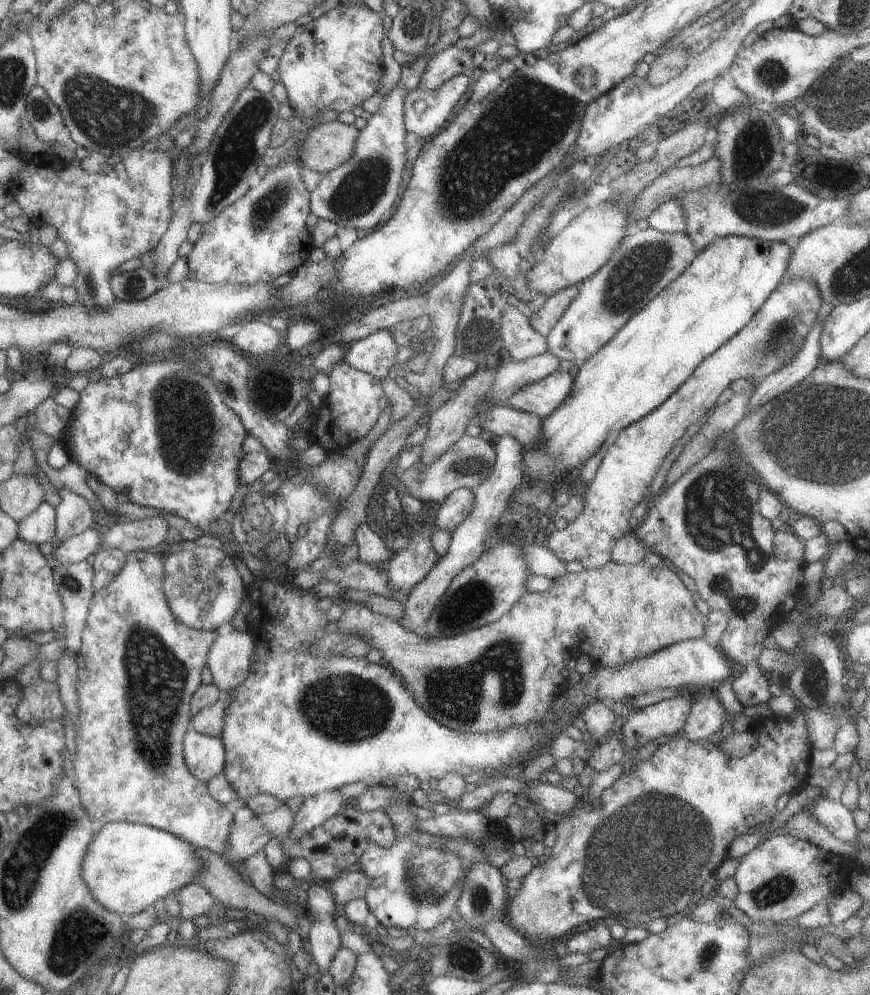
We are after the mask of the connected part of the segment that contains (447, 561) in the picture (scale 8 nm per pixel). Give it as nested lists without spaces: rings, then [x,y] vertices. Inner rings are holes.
[[[499,436],[497,444],[495,444],[495,460],[493,460],[493,470],[489,474],[489,478],[479,484],[473,492],[475,492],[475,506],[471,510],[471,514],[453,530],[451,534],[451,542],[449,548],[445,552],[445,556],[433,566],[433,570],[429,570],[429,574],[417,582],[411,590],[409,590],[409,598],[405,602],[405,614],[399,620],[399,624],[405,630],[415,630],[419,624],[427,622],[431,612],[435,610],[435,604],[439,602],[439,598],[445,594],[447,586],[451,584],[451,580],[463,572],[467,566],[471,566],[487,548],[487,540],[489,536],[497,530],[499,526],[499,516],[507,510],[507,502],[511,498],[511,492],[517,490],[523,482],[525,482],[525,464],[523,464],[523,444],[515,438],[515,436]]]

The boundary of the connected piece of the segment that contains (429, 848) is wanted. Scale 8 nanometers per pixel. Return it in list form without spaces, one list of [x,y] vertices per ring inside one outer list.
[[[489,822],[479,840],[437,838],[425,832],[409,832],[389,848],[367,844],[359,856],[359,872],[369,878],[365,902],[379,924],[393,928],[415,928],[429,932],[447,918],[455,918],[455,906],[461,898],[461,878],[473,864],[487,862],[487,842],[513,844],[511,834],[501,822]]]

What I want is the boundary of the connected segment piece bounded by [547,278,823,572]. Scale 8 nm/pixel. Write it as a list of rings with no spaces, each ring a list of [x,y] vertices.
[[[785,278],[769,294],[757,314],[751,316],[747,326],[735,332],[723,346],[707,356],[691,376],[657,406],[651,414],[625,426],[609,448],[595,472],[595,478],[585,488],[585,508],[563,530],[549,530],[547,548],[563,562],[581,562],[583,570],[597,570],[611,562],[611,548],[619,538],[633,532],[629,516],[631,508],[643,502],[643,492],[659,482],[655,472],[663,470],[677,452],[679,444],[691,434],[695,426],[705,420],[705,410],[715,406],[715,398],[737,378],[763,380],[773,370],[785,366],[799,350],[809,326],[817,318],[821,306],[821,292],[813,278]]]

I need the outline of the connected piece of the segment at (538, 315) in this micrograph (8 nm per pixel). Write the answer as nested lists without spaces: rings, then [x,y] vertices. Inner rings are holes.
[[[569,286],[563,288],[559,292],[555,292],[553,296],[549,296],[543,306],[539,310],[535,310],[535,314],[531,316],[531,326],[535,332],[547,336],[549,330],[557,324],[557,320],[563,316],[563,312],[567,310],[567,306],[571,306],[571,302],[577,298],[579,294],[579,286]]]

